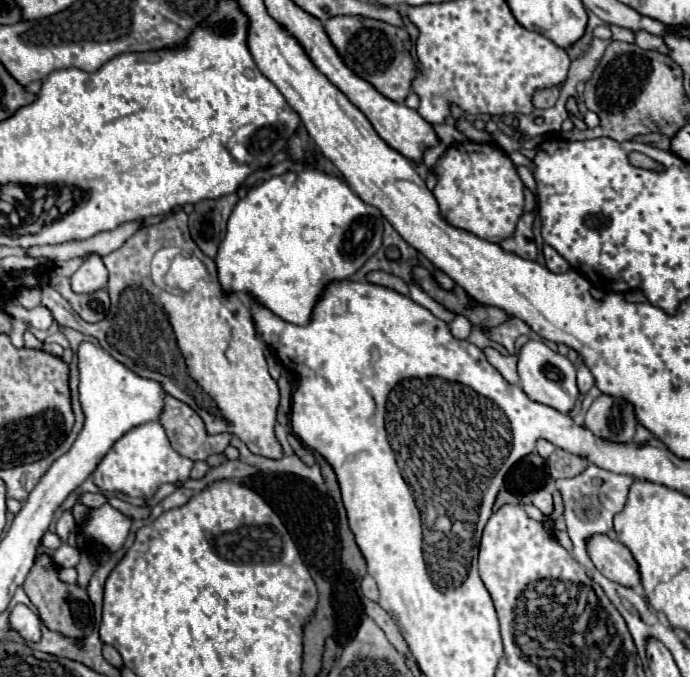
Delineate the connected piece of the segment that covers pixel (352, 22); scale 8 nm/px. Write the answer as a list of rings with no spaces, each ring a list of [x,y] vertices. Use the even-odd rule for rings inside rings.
[[[358,15],[330,17],[324,27],[330,41],[340,51],[342,59],[356,75],[370,81],[382,95],[396,103],[402,103],[408,97],[418,71],[412,57],[412,39],[406,29]]]

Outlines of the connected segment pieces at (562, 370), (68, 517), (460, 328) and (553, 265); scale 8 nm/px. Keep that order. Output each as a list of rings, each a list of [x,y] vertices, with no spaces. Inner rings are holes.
[[[528,341],[518,351],[518,375],[520,375],[520,387],[524,393],[538,403],[544,403],[548,407],[554,407],[560,413],[570,413],[574,403],[578,401],[580,393],[576,389],[576,369],[570,363],[568,357],[552,351],[542,341]]]
[[[68,509],[68,511],[64,511],[64,513],[60,515],[60,519],[56,521],[56,533],[58,533],[58,537],[60,537],[62,541],[66,541],[68,535],[70,535],[70,531],[72,531],[74,527],[76,527],[74,515],[72,515],[72,509]]]
[[[456,315],[452,319],[452,323],[448,323],[450,327],[450,333],[456,337],[456,339],[468,339],[470,331],[472,331],[472,323],[464,317],[464,315]]]
[[[544,245],[544,257],[546,257],[546,267],[552,273],[566,273],[570,269],[570,265],[566,263],[566,259],[560,257],[550,245]]]

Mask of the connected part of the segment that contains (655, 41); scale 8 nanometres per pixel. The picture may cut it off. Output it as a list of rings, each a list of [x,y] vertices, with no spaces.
[[[634,31],[634,43],[642,49],[654,49],[654,51],[660,51],[660,53],[668,53],[664,41],[658,35],[652,35],[652,33],[646,33],[646,31]]]

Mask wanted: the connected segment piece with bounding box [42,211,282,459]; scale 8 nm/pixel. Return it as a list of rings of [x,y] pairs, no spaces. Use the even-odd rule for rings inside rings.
[[[178,211],[156,225],[140,229],[120,249],[104,255],[102,261],[110,271],[110,281],[108,281],[110,311],[104,317],[104,321],[98,321],[98,323],[84,321],[58,291],[44,287],[42,305],[52,313],[52,317],[64,327],[72,327],[84,335],[96,337],[98,343],[114,359],[124,363],[134,373],[160,381],[168,395],[188,403],[204,419],[208,433],[228,431],[240,437],[248,445],[248,449],[256,455],[264,455],[270,459],[282,457],[282,447],[274,435],[276,407],[278,407],[280,393],[278,393],[276,381],[270,377],[266,367],[266,359],[264,359],[266,345],[260,337],[256,337],[256,327],[250,317],[246,295],[240,295],[234,291],[226,293],[222,289],[216,273],[216,263],[210,257],[206,257],[188,235],[188,215],[184,211]],[[166,245],[184,247],[192,255],[194,279],[184,295],[168,293],[166,289],[156,287],[150,279],[150,259],[158,249]]]

